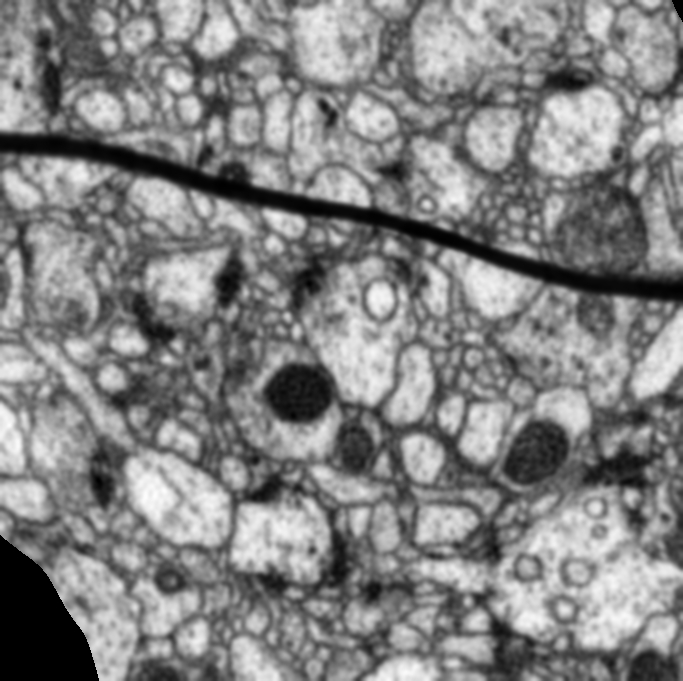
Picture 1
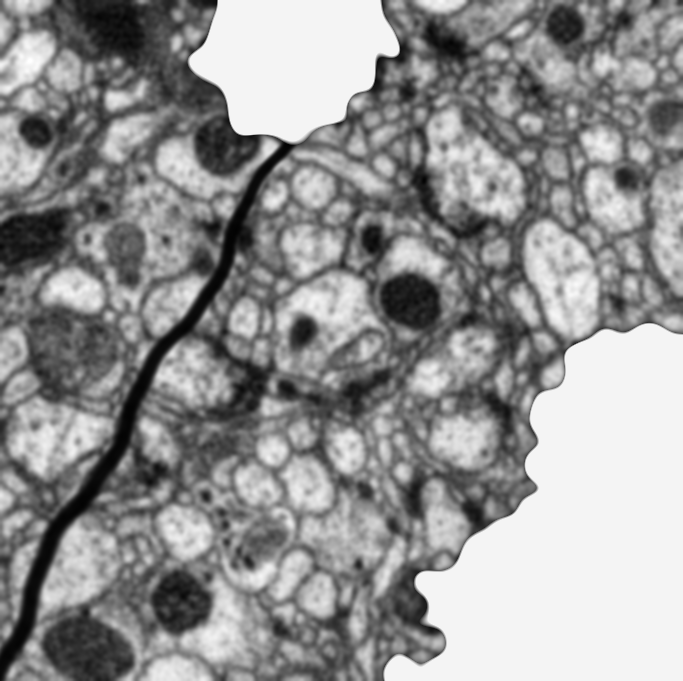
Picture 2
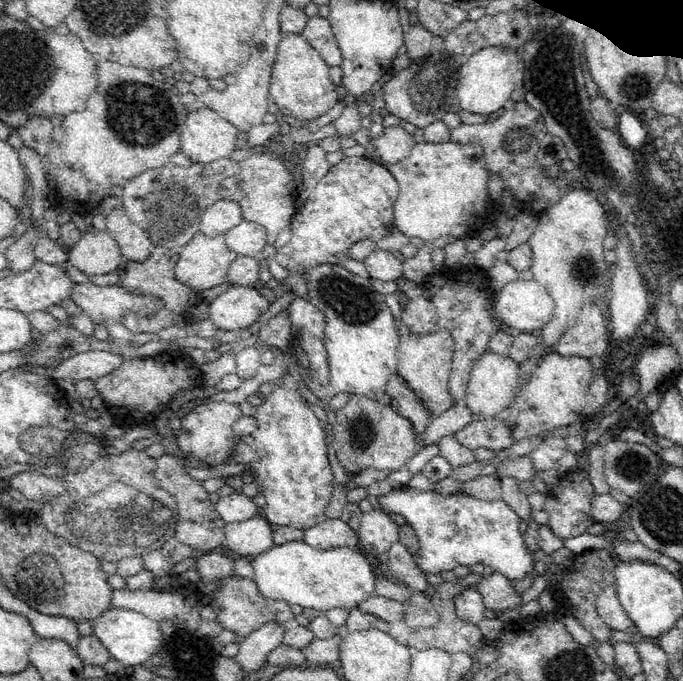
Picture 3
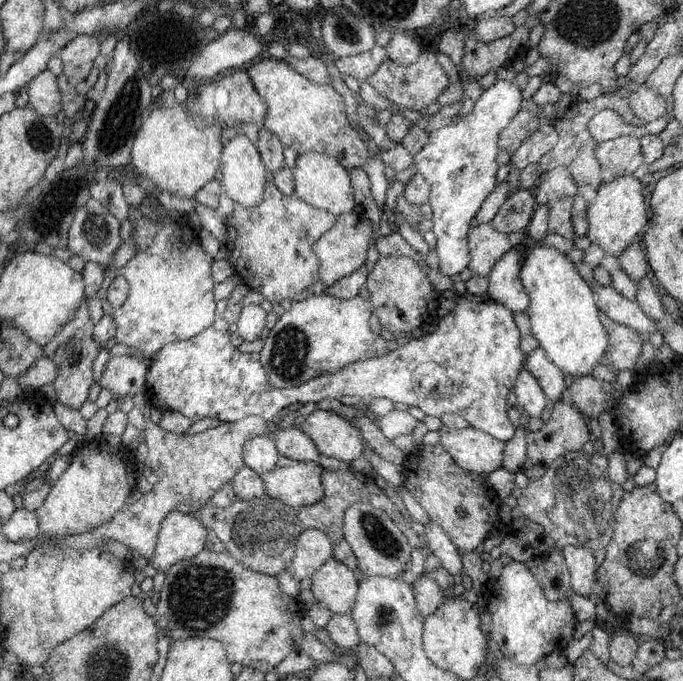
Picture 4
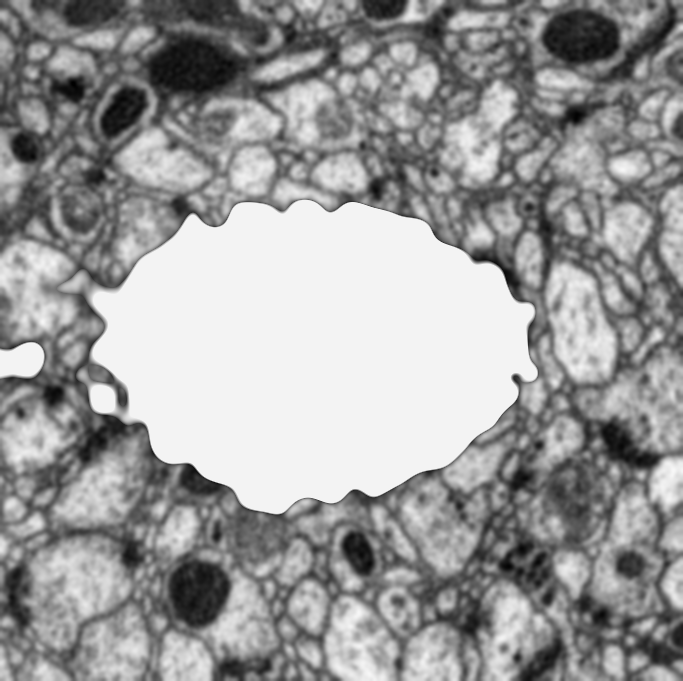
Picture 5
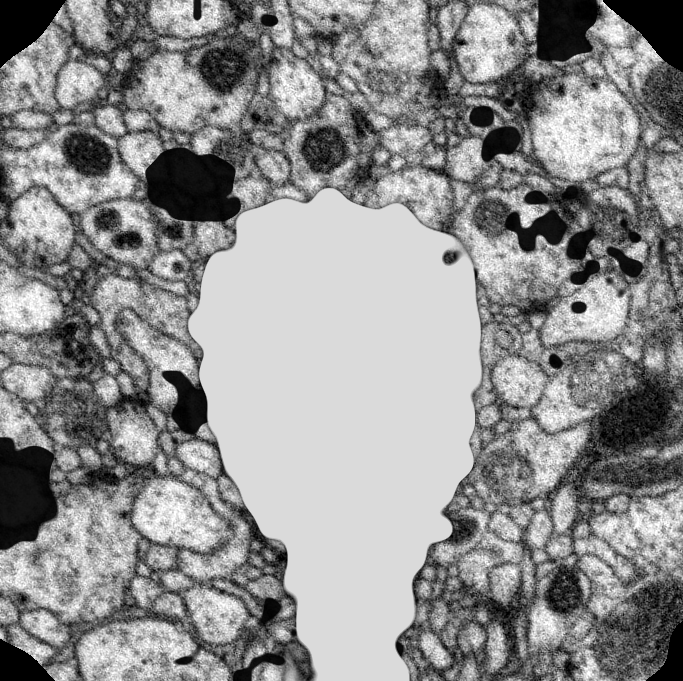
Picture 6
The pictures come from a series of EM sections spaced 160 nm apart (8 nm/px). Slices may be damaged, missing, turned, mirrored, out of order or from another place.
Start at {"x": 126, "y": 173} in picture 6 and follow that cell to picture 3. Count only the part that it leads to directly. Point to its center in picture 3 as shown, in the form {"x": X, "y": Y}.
{"x": 32, "y": 290}

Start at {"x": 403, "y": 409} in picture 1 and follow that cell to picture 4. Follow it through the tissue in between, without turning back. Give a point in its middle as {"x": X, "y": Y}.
{"x": 341, "y": 255}

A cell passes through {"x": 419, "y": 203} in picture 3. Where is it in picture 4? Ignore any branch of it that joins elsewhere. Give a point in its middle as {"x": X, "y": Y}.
{"x": 171, "y": 297}

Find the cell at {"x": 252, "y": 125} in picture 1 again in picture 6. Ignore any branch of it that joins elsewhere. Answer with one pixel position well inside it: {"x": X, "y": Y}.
{"x": 143, "y": 152}

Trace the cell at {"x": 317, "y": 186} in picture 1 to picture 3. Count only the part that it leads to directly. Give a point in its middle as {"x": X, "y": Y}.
{"x": 219, "y": 219}

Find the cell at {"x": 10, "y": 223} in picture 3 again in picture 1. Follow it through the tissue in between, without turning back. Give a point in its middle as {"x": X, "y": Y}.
{"x": 178, "y": 9}

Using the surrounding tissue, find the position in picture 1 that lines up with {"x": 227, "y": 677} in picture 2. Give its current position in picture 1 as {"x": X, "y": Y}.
{"x": 281, "y": 1}

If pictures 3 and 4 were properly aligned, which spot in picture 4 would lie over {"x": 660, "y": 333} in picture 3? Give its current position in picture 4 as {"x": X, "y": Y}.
{"x": 219, "y": 19}

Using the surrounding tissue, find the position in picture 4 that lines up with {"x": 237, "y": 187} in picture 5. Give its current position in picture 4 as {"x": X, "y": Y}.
{"x": 232, "y": 192}

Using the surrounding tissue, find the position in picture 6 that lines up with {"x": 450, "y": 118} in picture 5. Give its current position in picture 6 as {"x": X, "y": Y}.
{"x": 433, "y": 569}

